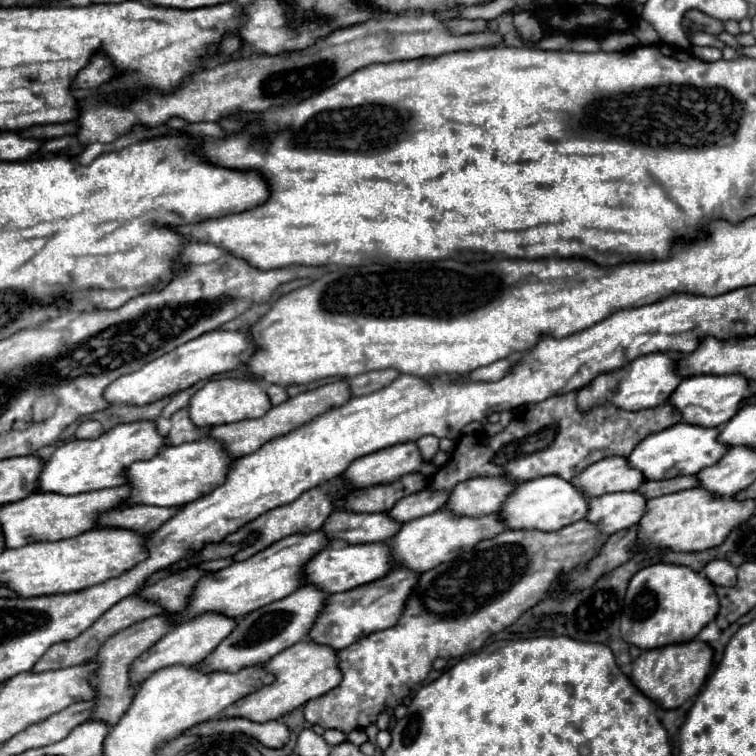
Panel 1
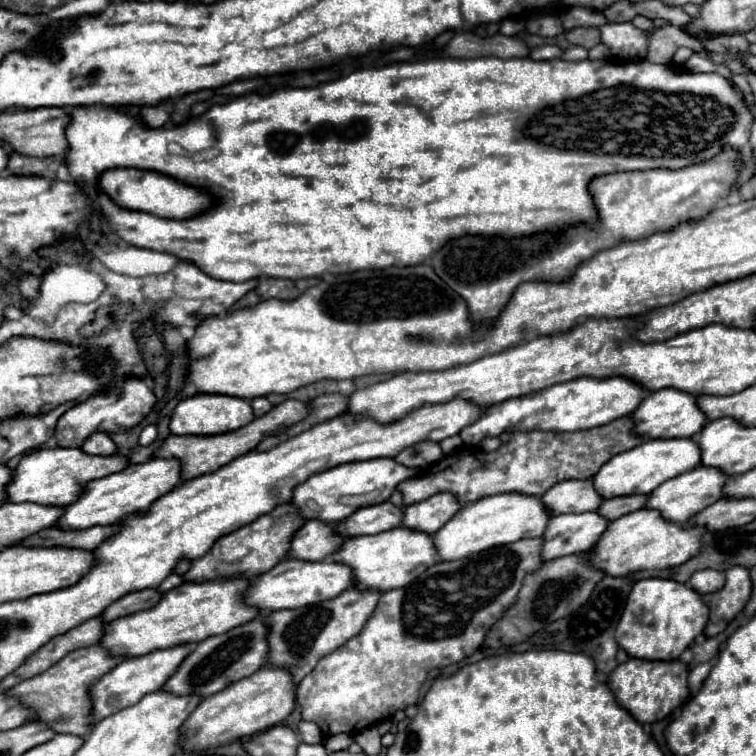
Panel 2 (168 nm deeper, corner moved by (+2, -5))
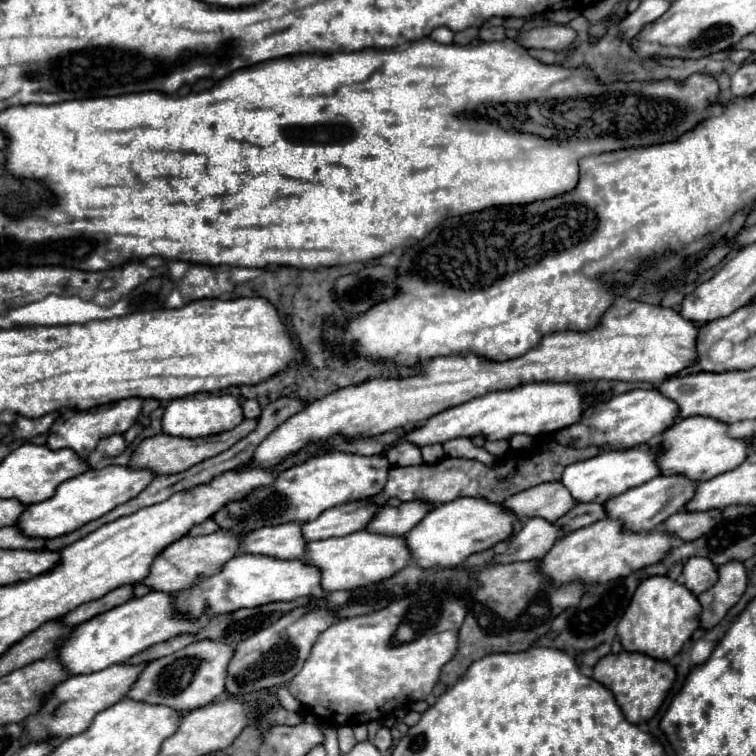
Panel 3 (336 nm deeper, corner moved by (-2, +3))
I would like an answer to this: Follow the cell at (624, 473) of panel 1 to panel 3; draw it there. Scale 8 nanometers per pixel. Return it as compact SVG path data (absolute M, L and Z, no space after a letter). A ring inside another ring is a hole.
M544 482L532 486L504 502L504 506L508 506L518 518L540 516L550 522L568 514L576 504L578 502L562 482Z

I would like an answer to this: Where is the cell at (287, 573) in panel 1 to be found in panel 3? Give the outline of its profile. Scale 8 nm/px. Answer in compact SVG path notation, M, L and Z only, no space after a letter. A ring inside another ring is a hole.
M152 590L142 598L132 598L132 602L124 602L84 624L78 624L72 636L58 648L58 658L72 676L90 674L104 670L116 662L126 662L128 658L148 650L154 644L182 634L196 634L204 630L212 618L214 616L210 612L204 612L198 618L190 618L176 608L174 594Z

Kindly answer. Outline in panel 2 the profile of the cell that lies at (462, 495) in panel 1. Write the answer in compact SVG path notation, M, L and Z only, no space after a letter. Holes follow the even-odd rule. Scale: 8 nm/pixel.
M434 494L432 498L428 498L424 502L406 506L402 526L424 532L424 534L434 534L460 508L462 508L462 504L452 494Z

